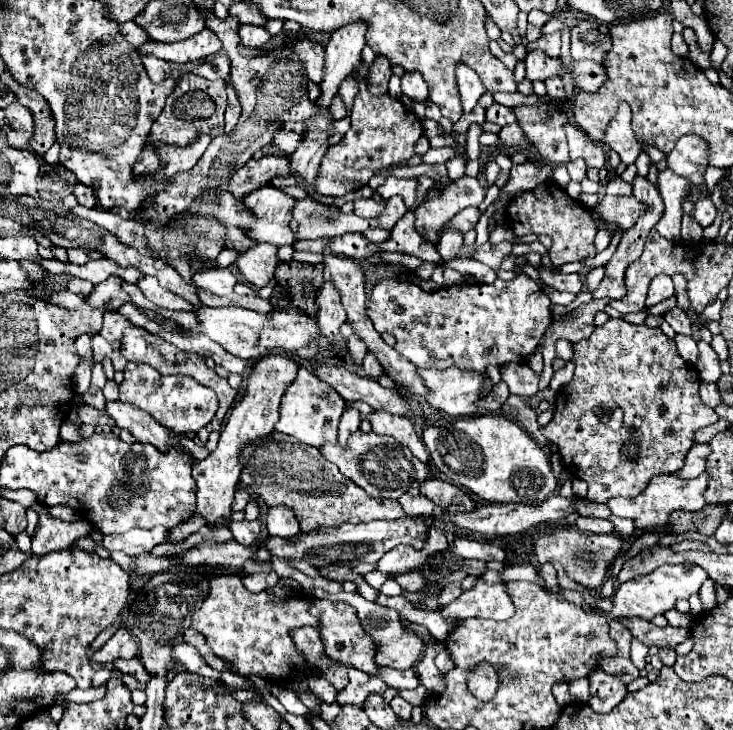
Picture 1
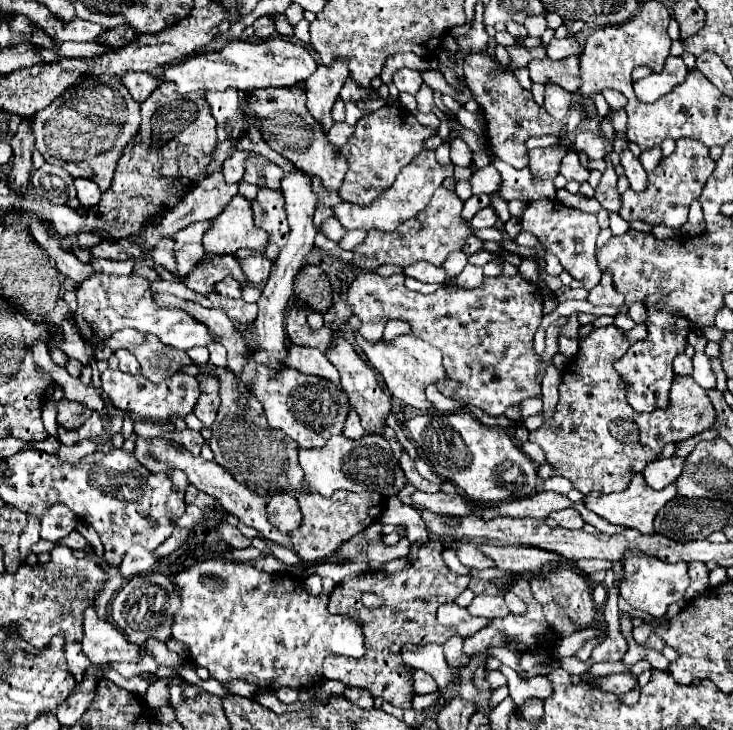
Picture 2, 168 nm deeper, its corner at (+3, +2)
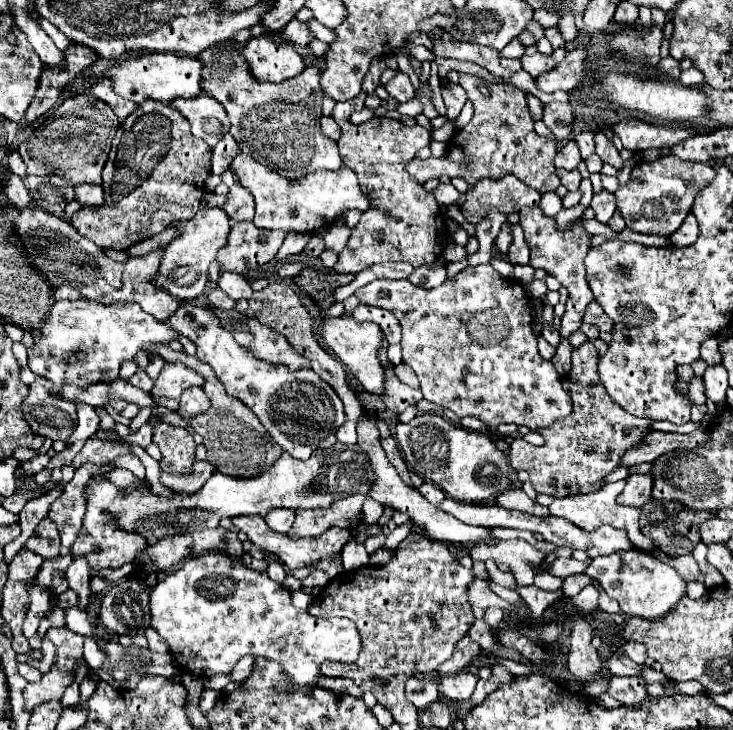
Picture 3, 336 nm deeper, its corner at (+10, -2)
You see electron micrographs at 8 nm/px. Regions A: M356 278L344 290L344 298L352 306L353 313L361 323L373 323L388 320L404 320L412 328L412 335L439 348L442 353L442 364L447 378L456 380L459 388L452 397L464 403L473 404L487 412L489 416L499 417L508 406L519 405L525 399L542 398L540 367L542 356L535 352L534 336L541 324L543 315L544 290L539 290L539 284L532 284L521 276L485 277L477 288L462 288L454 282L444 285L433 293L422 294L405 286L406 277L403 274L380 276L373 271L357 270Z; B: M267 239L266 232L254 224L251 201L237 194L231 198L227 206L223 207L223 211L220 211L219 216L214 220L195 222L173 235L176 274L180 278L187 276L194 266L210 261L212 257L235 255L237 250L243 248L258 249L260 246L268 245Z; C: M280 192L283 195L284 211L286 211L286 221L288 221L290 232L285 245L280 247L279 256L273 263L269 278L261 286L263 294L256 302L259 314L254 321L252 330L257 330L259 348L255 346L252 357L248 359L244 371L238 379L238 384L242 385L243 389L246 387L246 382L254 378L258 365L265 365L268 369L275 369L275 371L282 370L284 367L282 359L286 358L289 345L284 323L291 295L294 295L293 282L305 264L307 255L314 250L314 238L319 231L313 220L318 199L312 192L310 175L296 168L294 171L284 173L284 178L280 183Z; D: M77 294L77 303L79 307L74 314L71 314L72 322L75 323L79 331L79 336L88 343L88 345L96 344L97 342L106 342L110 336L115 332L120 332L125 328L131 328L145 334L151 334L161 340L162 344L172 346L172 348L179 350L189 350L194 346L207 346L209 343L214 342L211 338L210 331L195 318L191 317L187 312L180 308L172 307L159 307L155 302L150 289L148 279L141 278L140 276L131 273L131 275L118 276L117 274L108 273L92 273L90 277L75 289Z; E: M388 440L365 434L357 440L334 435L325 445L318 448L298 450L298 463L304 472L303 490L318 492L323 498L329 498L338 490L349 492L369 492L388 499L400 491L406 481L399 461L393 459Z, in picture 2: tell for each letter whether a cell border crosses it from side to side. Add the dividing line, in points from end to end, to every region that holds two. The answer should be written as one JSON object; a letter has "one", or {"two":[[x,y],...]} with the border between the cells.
{"A":"one","B":{"two":[[212,221],[201,236],[200,241],[203,250],[197,261],[198,263]]},"C":"one","D":"one","E":"one"}

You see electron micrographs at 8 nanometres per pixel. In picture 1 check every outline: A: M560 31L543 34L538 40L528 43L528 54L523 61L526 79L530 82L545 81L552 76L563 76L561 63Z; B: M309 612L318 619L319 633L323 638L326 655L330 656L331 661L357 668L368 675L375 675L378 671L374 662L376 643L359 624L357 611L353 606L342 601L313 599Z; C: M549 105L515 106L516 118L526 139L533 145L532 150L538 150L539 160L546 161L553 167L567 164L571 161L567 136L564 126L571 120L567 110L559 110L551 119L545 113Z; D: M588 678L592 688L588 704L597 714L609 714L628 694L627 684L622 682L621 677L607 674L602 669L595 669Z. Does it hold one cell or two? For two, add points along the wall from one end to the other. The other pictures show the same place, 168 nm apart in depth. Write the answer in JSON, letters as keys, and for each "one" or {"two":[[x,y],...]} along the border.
{"A":{"two":[[528,50],[530,48],[541,48],[551,57],[558,58]]},"B":"one","C":"one","D":"one"}

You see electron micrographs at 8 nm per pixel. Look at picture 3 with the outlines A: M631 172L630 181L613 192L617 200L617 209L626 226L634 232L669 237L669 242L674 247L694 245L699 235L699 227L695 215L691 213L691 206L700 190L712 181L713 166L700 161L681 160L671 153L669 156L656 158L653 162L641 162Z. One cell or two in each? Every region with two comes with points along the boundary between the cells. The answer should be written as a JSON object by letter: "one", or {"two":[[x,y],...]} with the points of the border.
{"A":{"two":[[690,213],[679,225],[668,236]]}}

